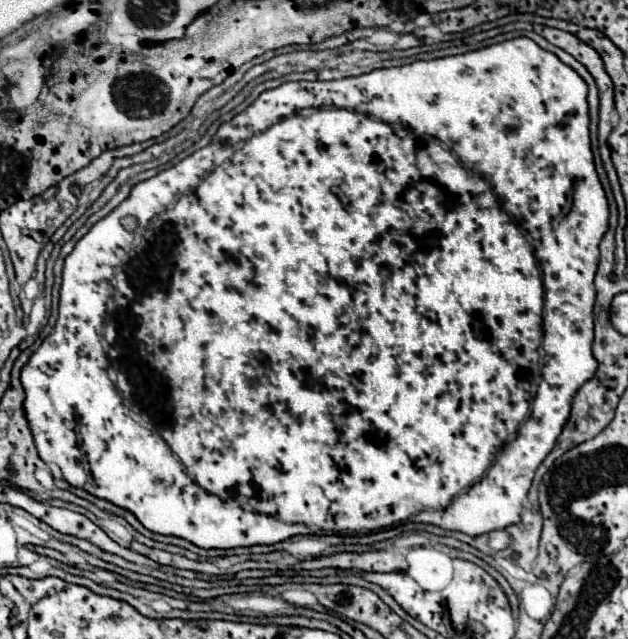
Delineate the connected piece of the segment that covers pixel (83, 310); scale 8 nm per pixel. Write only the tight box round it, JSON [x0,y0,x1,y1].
[21,37,609,549]

